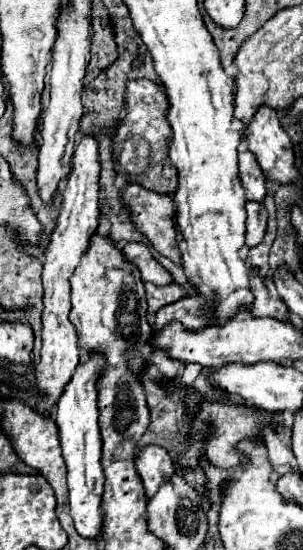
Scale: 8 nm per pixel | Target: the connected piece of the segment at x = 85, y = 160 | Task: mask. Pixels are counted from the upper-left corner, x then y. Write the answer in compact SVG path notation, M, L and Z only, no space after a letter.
M82 136L80 144L74 150L72 170L62 190L62 206L60 206L56 226L50 234L50 242L46 246L46 260L42 270L42 284L44 284L42 326L44 328L42 328L42 352L40 352L42 360L36 366L36 380L44 394L44 398L38 404L38 412L42 412L44 416L48 416L52 406L58 402L58 398L64 392L64 386L70 382L76 370L76 364L80 362L80 348L76 346L76 330L72 330L72 322L68 320L68 310L72 310L68 278L72 276L82 254L88 250L90 238L98 228L98 216L100 216L98 174L100 174L98 142L92 136Z

